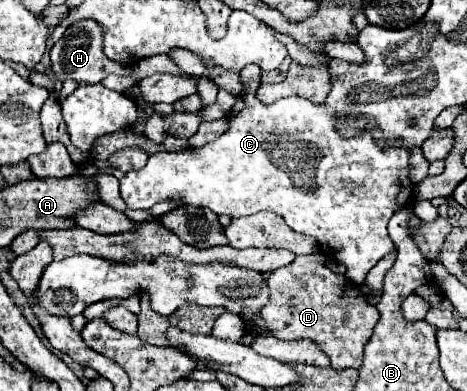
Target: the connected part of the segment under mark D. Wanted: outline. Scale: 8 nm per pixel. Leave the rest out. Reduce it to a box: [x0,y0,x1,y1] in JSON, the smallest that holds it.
[261,253,379,371]

